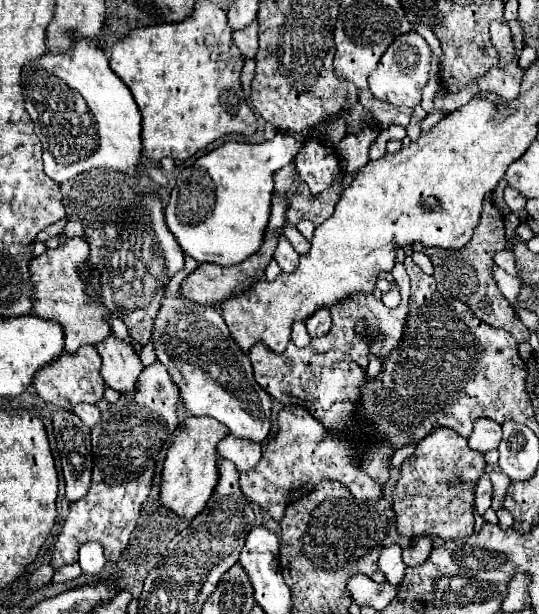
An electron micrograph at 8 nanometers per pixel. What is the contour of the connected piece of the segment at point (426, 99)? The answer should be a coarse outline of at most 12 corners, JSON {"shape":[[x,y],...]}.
{"shape":[[432,53],[429,80],[422,89],[420,105],[433,112],[433,100],[439,89],[439,68]]}

